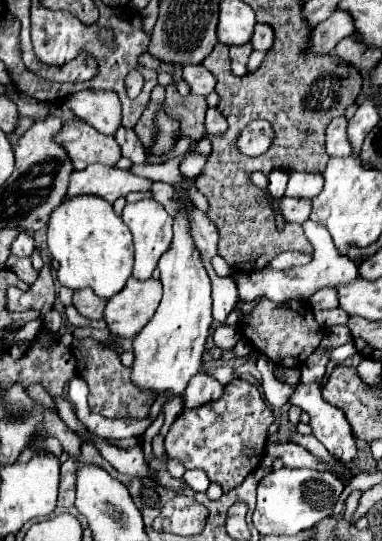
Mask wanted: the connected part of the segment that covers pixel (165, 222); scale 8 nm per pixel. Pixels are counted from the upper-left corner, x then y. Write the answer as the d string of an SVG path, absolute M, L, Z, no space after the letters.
M146 198L140 202L126 204L124 212L122 212L122 220L134 236L134 270L132 270L132 276L136 280L148 280L152 276L152 270L156 268L156 264L160 260L160 254L168 248L168 244L172 240L172 216L168 216L168 212L164 208L160 208L160 204L156 204L156 200Z

